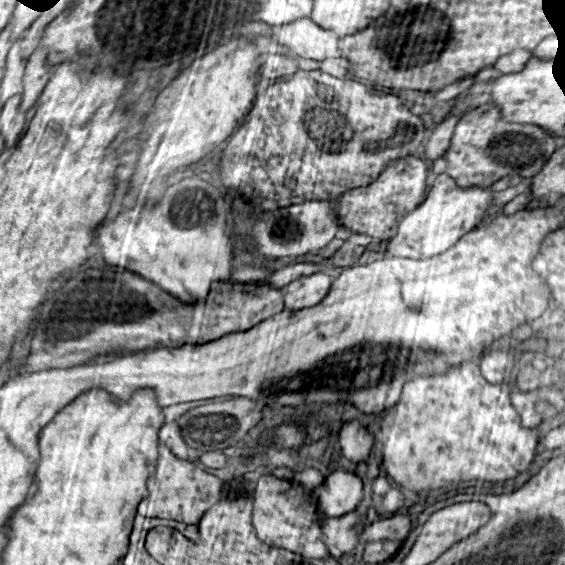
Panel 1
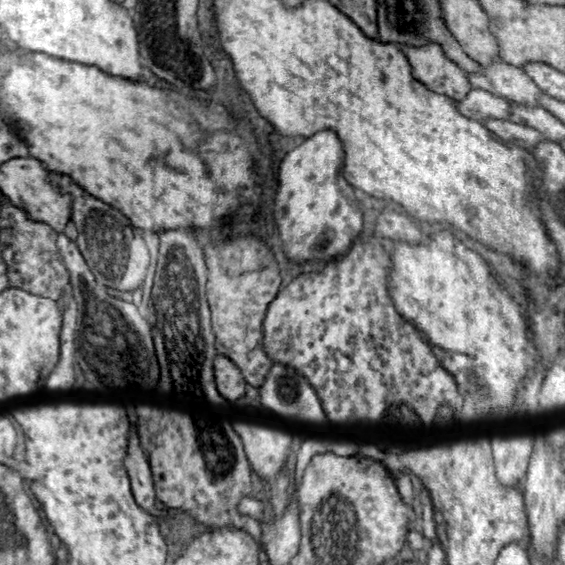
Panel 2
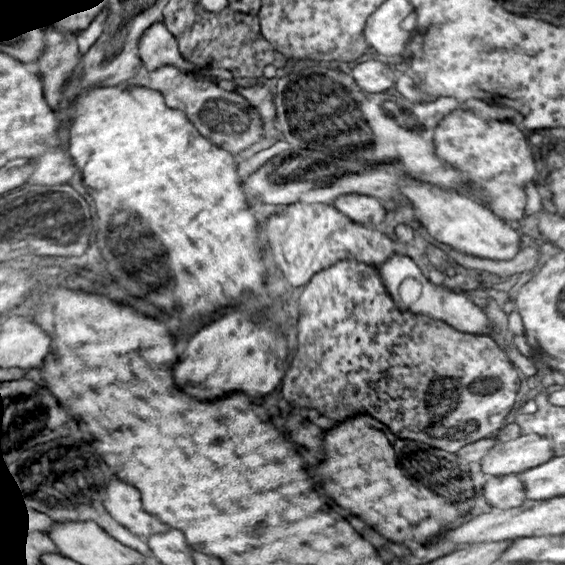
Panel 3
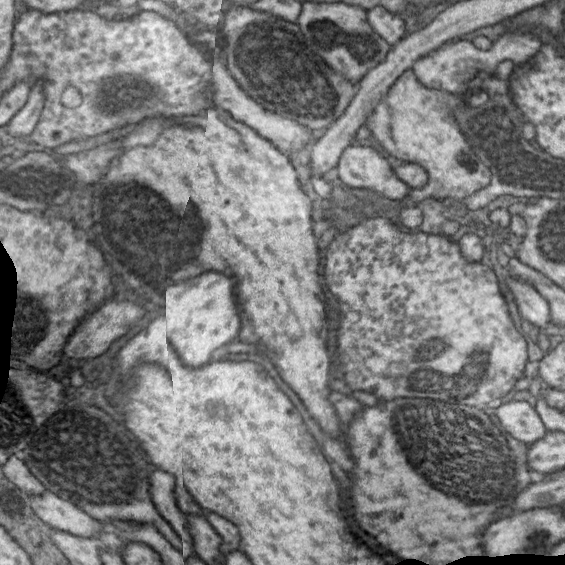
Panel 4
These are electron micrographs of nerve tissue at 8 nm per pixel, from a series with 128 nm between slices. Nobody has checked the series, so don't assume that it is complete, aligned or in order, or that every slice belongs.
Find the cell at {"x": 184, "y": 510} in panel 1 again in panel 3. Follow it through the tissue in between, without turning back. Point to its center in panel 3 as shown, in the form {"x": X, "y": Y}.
{"x": 156, "y": 47}

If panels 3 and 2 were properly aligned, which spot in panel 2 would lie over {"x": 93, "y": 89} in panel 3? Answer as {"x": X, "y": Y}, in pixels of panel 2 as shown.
{"x": 32, "y": 99}

